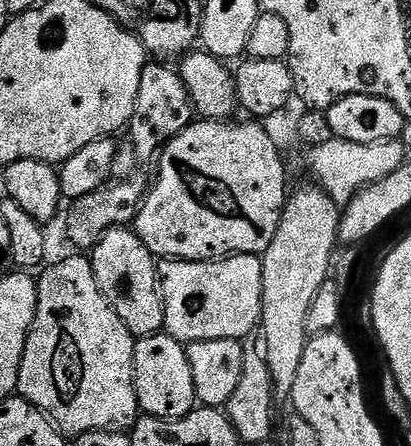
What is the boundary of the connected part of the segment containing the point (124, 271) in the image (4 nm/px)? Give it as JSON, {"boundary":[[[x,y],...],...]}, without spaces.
{"boundary":[[[132,228],[107,231],[91,251],[91,260],[99,291],[103,291],[107,303],[111,303],[134,338],[150,337],[164,330],[165,308],[161,302],[161,283],[157,280],[159,261]]]}

